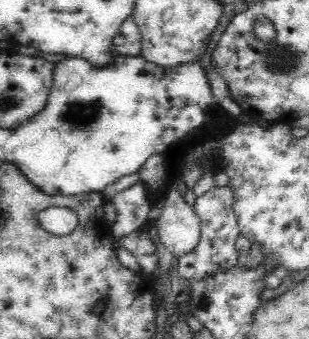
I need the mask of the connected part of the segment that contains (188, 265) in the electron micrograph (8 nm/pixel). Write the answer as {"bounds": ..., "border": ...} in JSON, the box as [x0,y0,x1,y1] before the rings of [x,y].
{"bounds":[178,186,240,280],"border":[[[216,186],[204,195],[196,198],[193,205],[194,211],[201,221],[201,237],[198,245],[188,255],[178,258],[178,273],[184,279],[194,280],[206,277],[208,273],[230,269],[240,260],[240,256],[234,248],[234,242],[240,234],[238,216],[233,205],[235,204],[235,193],[229,186]]]}

